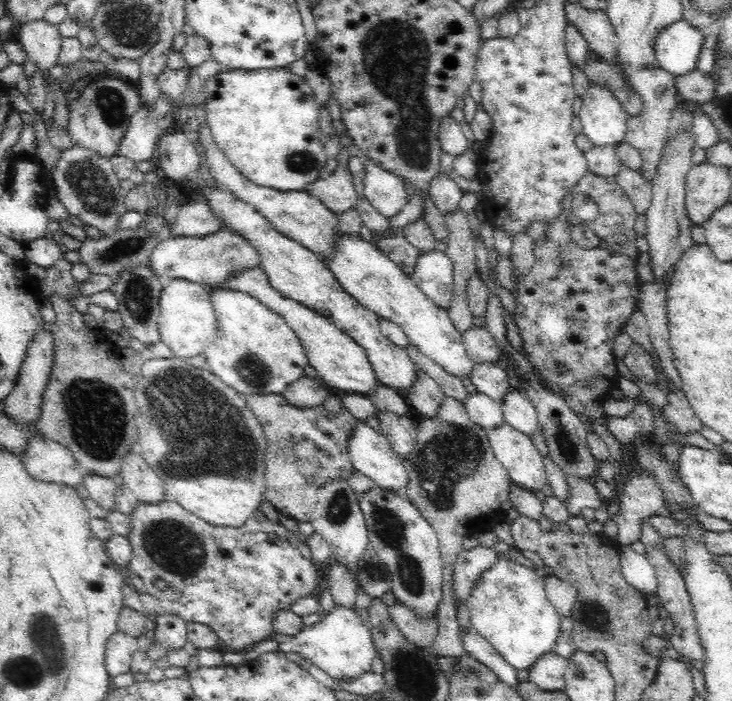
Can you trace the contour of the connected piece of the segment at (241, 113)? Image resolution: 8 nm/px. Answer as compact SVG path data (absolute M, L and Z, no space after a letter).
M273 68L268 70L232 70L221 71L214 76L211 76L204 82L205 116L207 125L211 130L211 136L218 147L224 151L228 160L236 167L236 170L242 173L242 176L248 178L252 183L261 187L270 187L279 191L303 191L306 184L314 182L323 175L326 161L329 159L325 153L325 142L323 141L320 128L319 109L314 99L314 91L305 81L305 77L298 76L290 72L288 68Z

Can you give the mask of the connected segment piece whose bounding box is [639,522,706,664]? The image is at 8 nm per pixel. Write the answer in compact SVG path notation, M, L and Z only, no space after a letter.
M643 522L642 536L639 538L645 544L646 558L650 561L650 564L655 568L655 577L657 580L657 593L660 595L661 602L664 608L668 611L669 619L673 623L672 632L667 639L672 643L672 646L677 652L684 658L684 660L692 664L696 660L704 660L706 656L705 644L698 630L698 621L696 621L696 613L694 613L694 607L691 603L691 598L684 582L682 575L676 571L674 565L670 564L670 561L666 561L664 555L658 554L658 549L654 547L654 544L660 540L661 535L646 522Z

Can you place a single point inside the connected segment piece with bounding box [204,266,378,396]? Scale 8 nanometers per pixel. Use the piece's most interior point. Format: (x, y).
(339, 362)

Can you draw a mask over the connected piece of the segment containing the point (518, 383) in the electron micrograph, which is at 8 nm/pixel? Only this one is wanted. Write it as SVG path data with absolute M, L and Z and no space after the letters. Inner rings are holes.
M586 175L560 200L560 212L547 221L548 228L542 240L534 240L530 248L534 255L530 270L516 274L517 268L514 266L512 269L516 286L516 290L511 292L516 302L513 319L522 338L520 352L534 370L530 370L530 374L524 372L508 354L502 354L494 364L506 374L510 390L528 399L526 385L534 388L536 384L560 398L592 432L589 426L607 427L610 422L604 404L612 399L610 390L619 388L620 379L613 354L614 340L638 310L640 282L635 263L640 253L634 244L637 216L633 202L614 177ZM580 192L590 194L599 206L596 220L586 227L602 240L623 233L627 236L624 246L616 246L613 242L607 249L578 246L571 230L580 223L570 211L570 202ZM558 364L569 371L561 373Z

